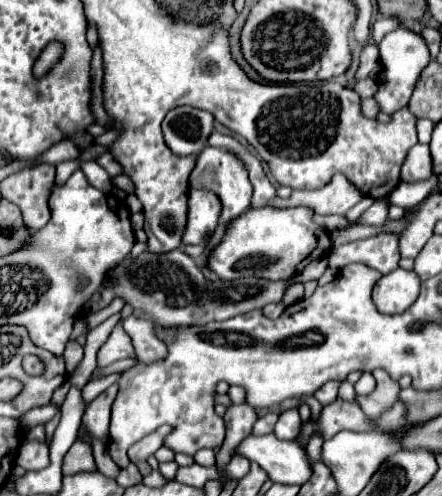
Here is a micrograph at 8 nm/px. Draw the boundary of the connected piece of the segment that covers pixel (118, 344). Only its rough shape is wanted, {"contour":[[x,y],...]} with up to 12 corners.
{"contour":[[125,304],[121,320],[107,342],[99,348],[97,366],[133,358],[131,338],[121,322],[133,312]]}

